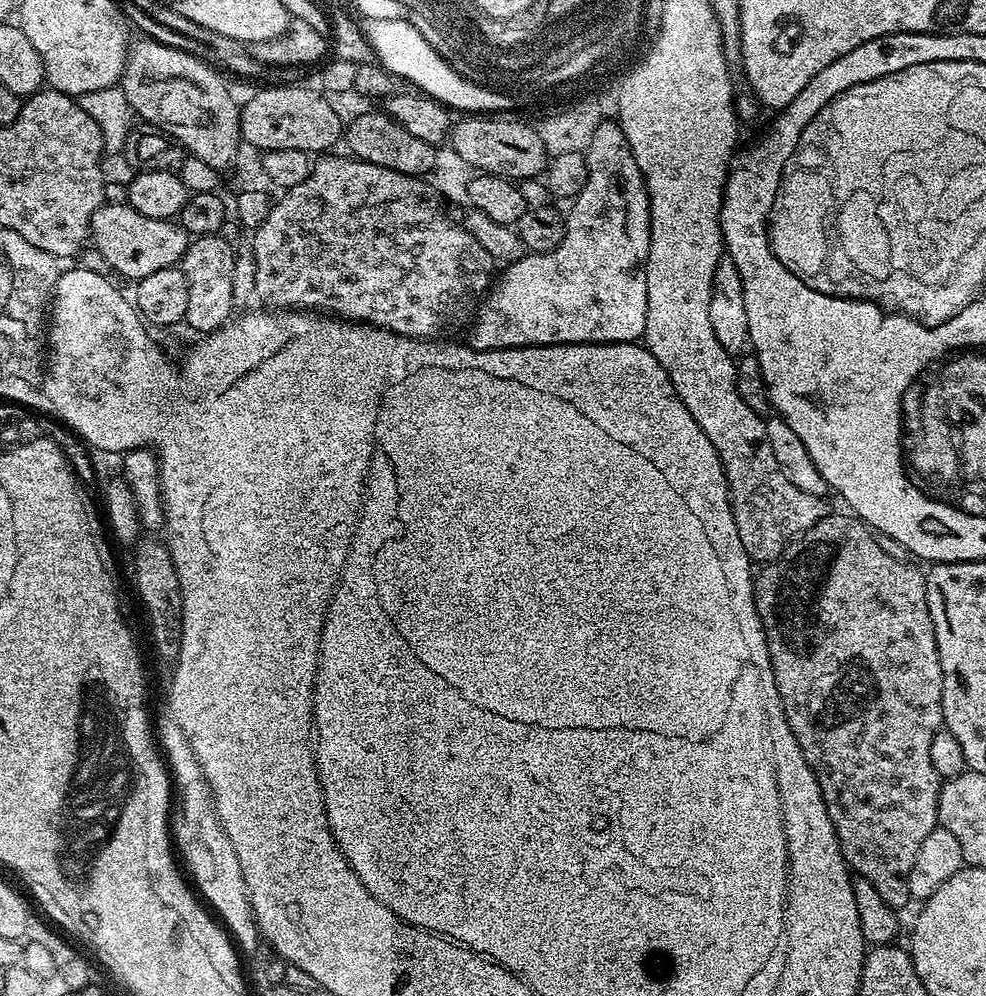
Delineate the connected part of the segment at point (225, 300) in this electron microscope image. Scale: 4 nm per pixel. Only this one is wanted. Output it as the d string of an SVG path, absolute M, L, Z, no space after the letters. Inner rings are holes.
M223 235L197 236L189 239L188 248L180 259L178 267L186 274L186 286L190 289L190 299L186 305L183 323L189 324L196 334L217 332L233 319L233 275L235 250L231 243L223 240Z

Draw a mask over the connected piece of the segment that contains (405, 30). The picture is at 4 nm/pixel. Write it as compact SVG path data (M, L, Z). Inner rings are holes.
M363 18L359 25L362 34L373 48L373 54L380 67L408 79L423 95L440 101L449 109L461 108L464 111L461 113L464 114L508 112L504 106L508 104L508 100L504 100L504 96L492 96L492 92L480 92L480 88L472 88L470 81L458 75L410 22L394 18Z

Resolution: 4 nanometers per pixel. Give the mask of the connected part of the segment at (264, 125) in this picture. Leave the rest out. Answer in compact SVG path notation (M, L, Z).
M275 86L276 88L261 87L250 101L239 109L240 135L245 145L253 144L260 148L261 153L285 152L286 150L302 150L309 154L324 154L336 144L336 139L342 136L342 120L336 113L333 102L327 95L312 92L307 86Z

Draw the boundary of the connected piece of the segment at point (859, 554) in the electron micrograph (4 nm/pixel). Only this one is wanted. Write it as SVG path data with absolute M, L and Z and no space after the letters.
M825 514L803 536L797 536L777 560L761 567L764 569L761 572L759 569L754 580L756 609L766 634L774 682L777 683L790 730L794 730L794 738L798 738L798 746L802 746L802 754L818 778L818 786L822 786L822 798L826 802L826 810L830 814L830 822L836 831L844 861L855 875L869 879L870 885L895 910L902 910L910 904L910 870L914 870L914 858L918 858L920 844L926 842L926 838L938 827L938 794L942 783L934 770L934 762L930 762L930 742L934 742L934 734L941 731L944 722L942 662L938 658L934 622L926 602L925 573L919 572L915 566L915 563L909 561L890 558L878 546L873 529L855 515Z

